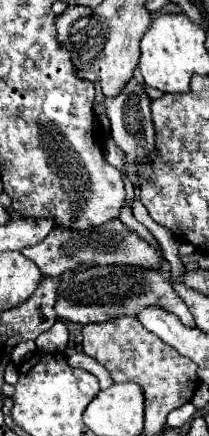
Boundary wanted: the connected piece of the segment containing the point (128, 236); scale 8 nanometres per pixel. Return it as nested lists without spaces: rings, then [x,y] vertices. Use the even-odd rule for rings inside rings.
[[[122,221],[106,223],[106,227],[96,227],[96,231],[80,231],[80,233],[52,229],[44,241],[24,249],[24,255],[40,267],[42,275],[62,275],[64,271],[72,271],[76,263],[84,263],[84,259],[88,259],[88,263],[92,265],[120,263],[120,265],[136,265],[146,269],[160,269],[160,263],[166,261],[154,247],[150,247],[146,241],[136,237]]]

